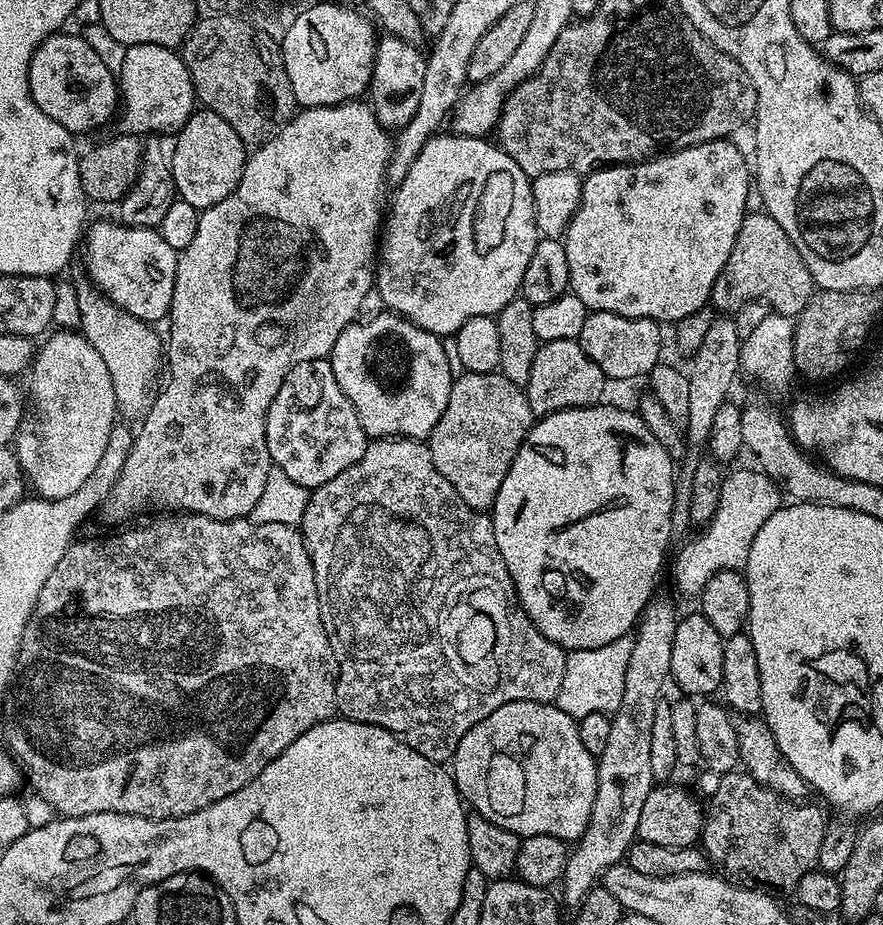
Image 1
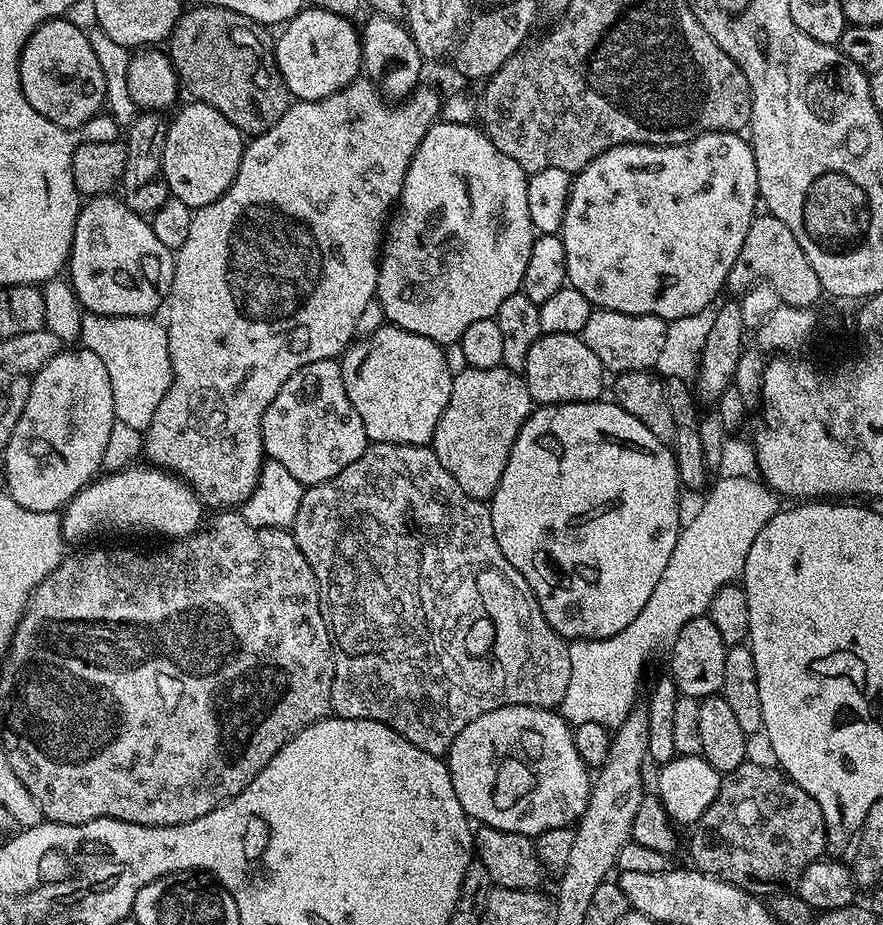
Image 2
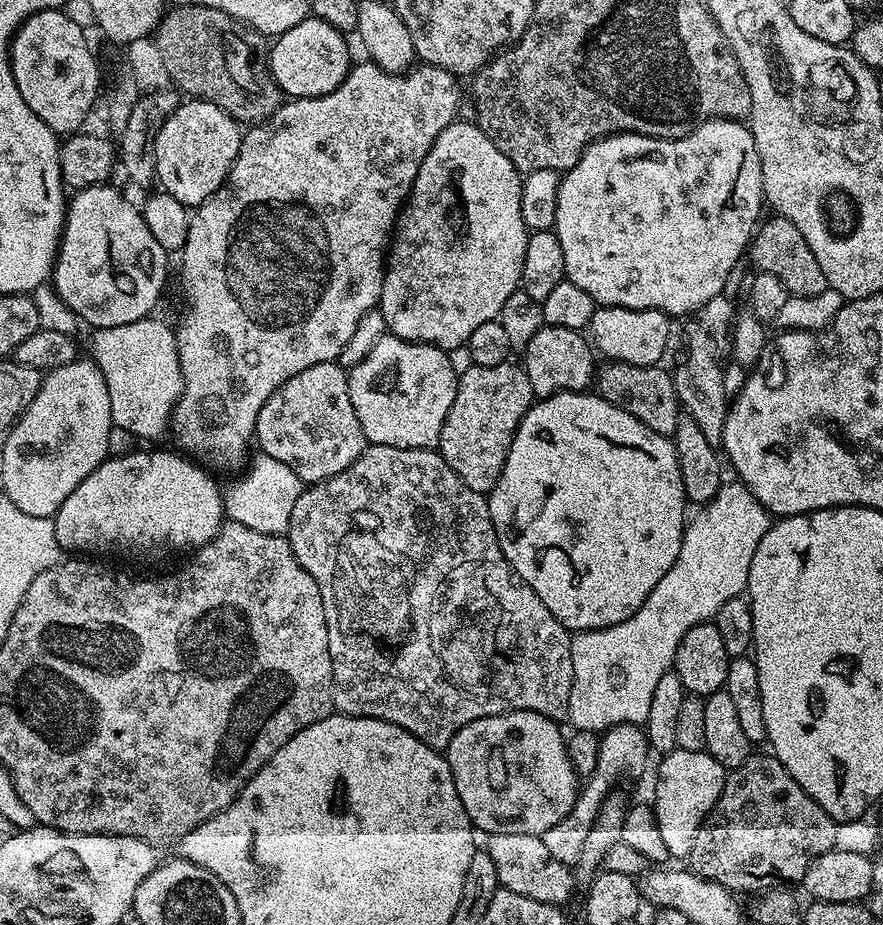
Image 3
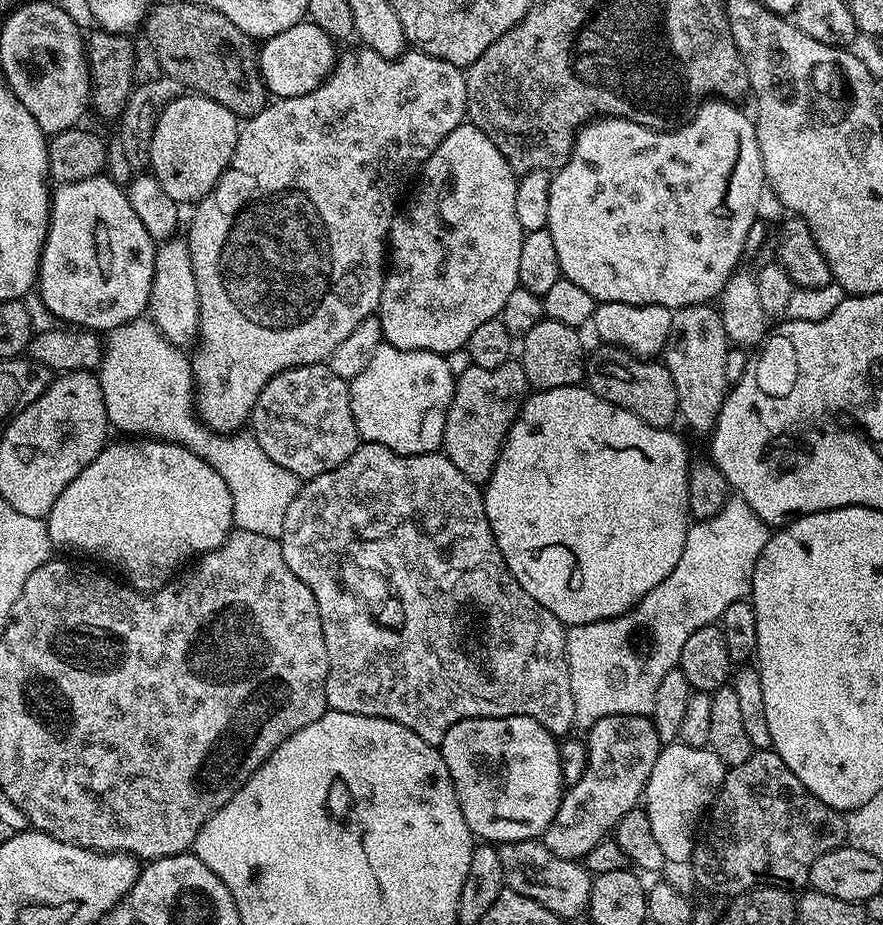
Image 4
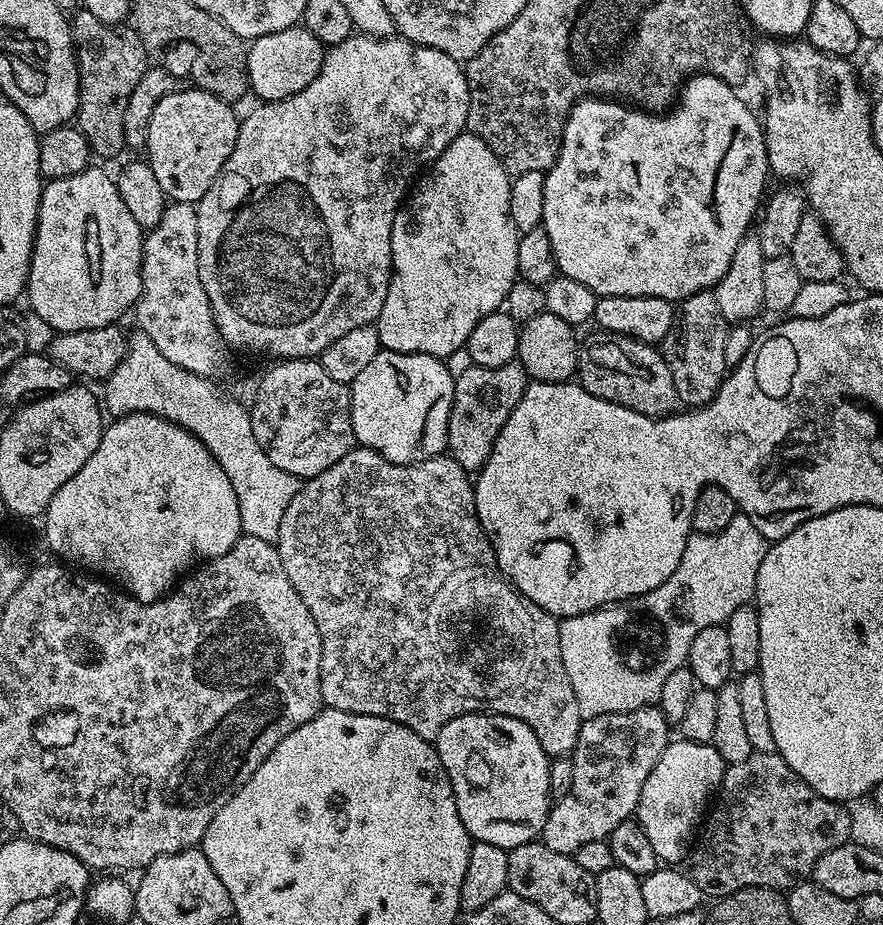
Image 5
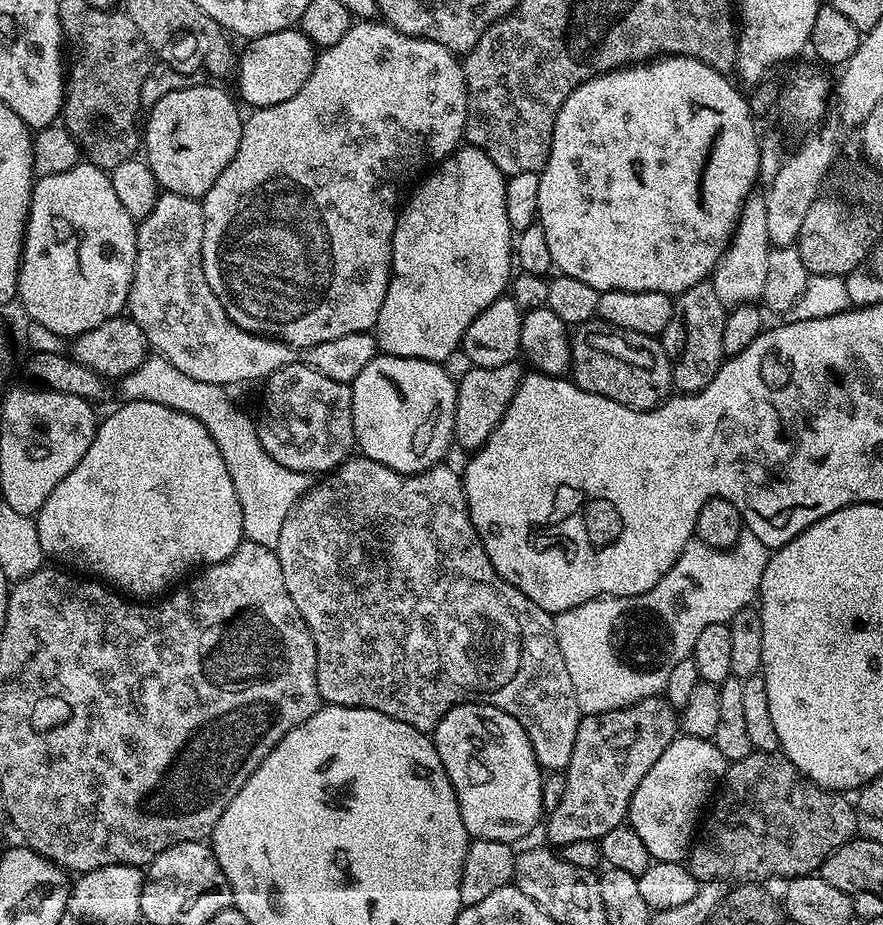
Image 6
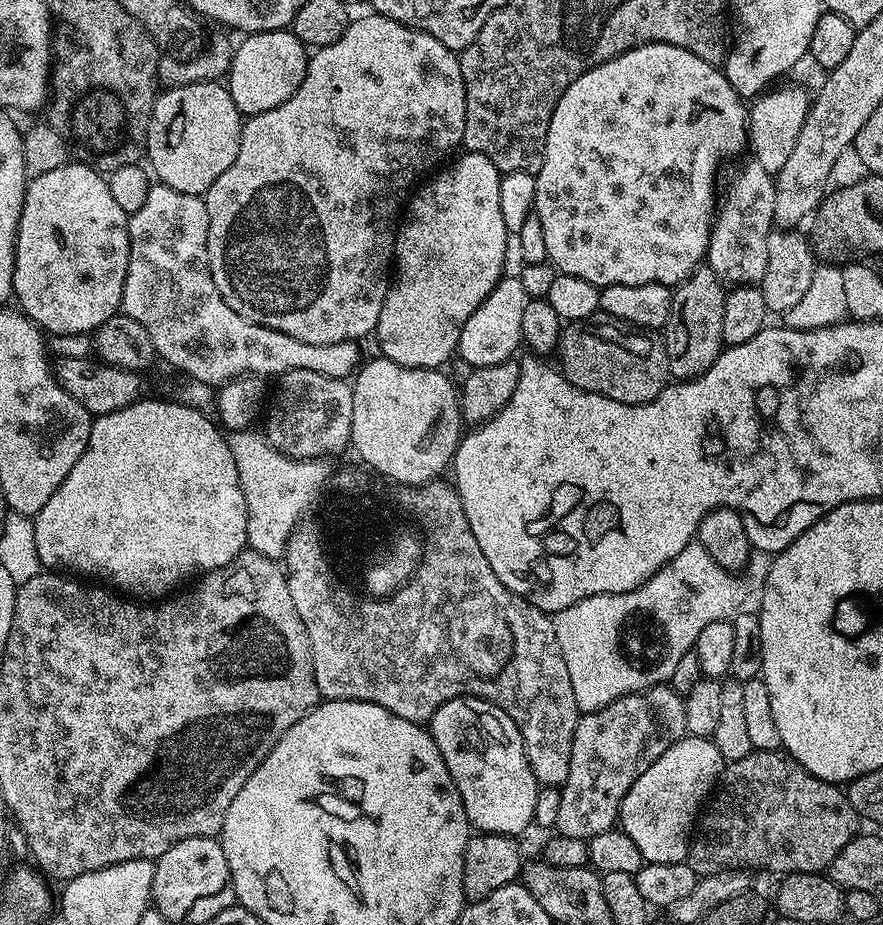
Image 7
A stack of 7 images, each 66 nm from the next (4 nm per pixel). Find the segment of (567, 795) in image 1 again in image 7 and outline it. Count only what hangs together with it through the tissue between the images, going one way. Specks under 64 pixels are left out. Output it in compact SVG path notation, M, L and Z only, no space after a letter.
M456 696L438 706L430 721L430 731L446 762L446 770L450 770L450 778L454 778L454 786L458 786L468 823L477 833L493 832L516 838L519 832L530 828L538 785L524 753L524 739L510 714L477 696Z

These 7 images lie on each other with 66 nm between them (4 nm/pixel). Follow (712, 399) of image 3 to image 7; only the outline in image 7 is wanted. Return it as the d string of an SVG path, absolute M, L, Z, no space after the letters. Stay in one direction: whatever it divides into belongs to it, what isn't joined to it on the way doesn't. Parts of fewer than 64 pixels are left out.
M707 266L695 268L680 284L675 285L668 320L662 329L664 349L668 355L669 373L677 381L700 376L719 358L725 342L722 336L722 316L726 295L718 274Z

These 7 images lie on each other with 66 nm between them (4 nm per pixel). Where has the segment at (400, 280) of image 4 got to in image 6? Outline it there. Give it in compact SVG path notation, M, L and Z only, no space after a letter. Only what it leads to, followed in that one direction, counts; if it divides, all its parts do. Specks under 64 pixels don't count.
M471 146L457 148L447 160L435 170L429 171L419 183L415 185L416 193L409 198L408 205L406 205L406 200L402 211L396 217L396 229L392 235L392 276L388 279L388 289L386 298L382 302L382 310L378 310L378 322L374 335L376 347L381 353L424 360L427 332L456 332L458 330L459 300L472 300L472 296L492 296L498 299L509 291L510 281L514 275L514 233L510 226L510 218L506 218L506 177L498 170L498 166L494 166L494 162L490 162L490 158L482 150Z

